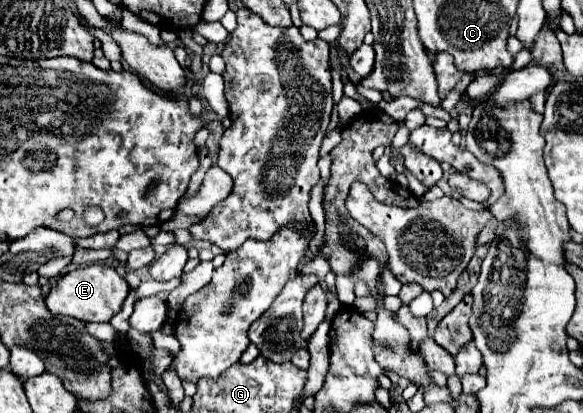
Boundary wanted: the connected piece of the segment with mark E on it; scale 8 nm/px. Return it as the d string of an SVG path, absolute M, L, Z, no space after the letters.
M90 264L64 274L48 292L46 306L56 316L72 316L84 322L110 322L114 314L120 312L130 288L126 280L110 266Z

